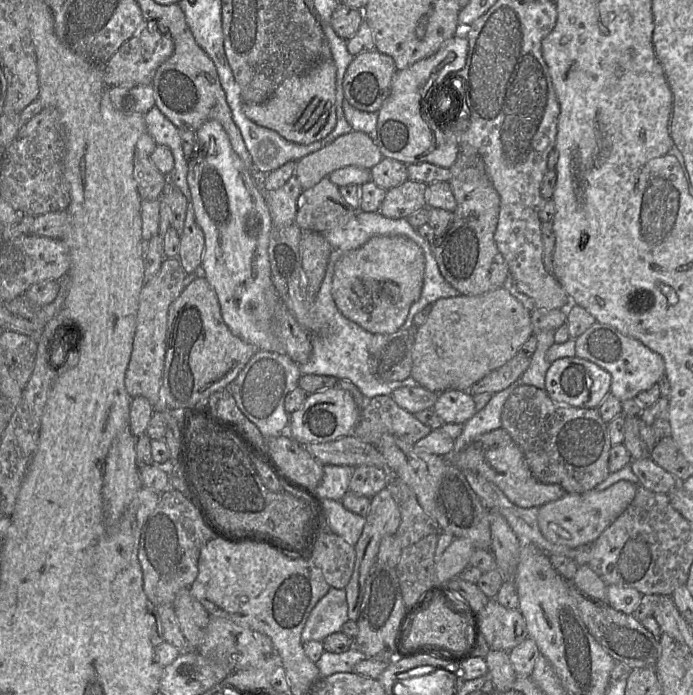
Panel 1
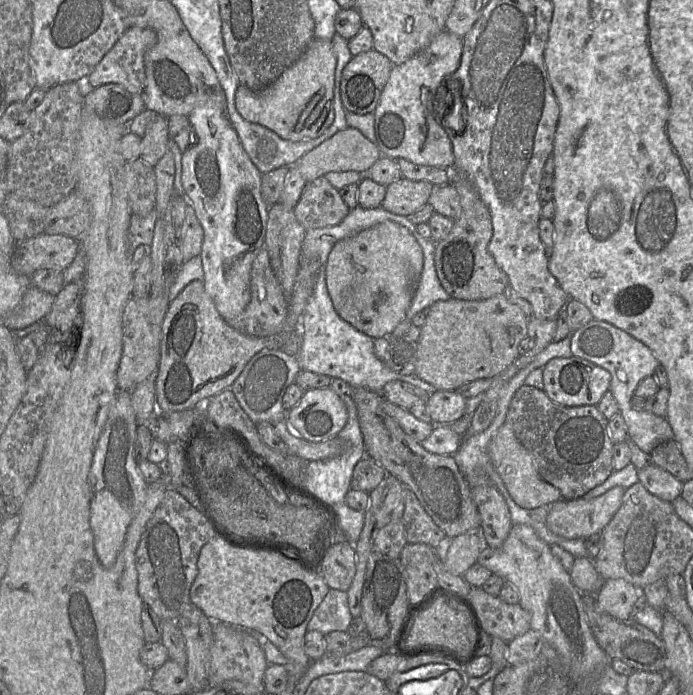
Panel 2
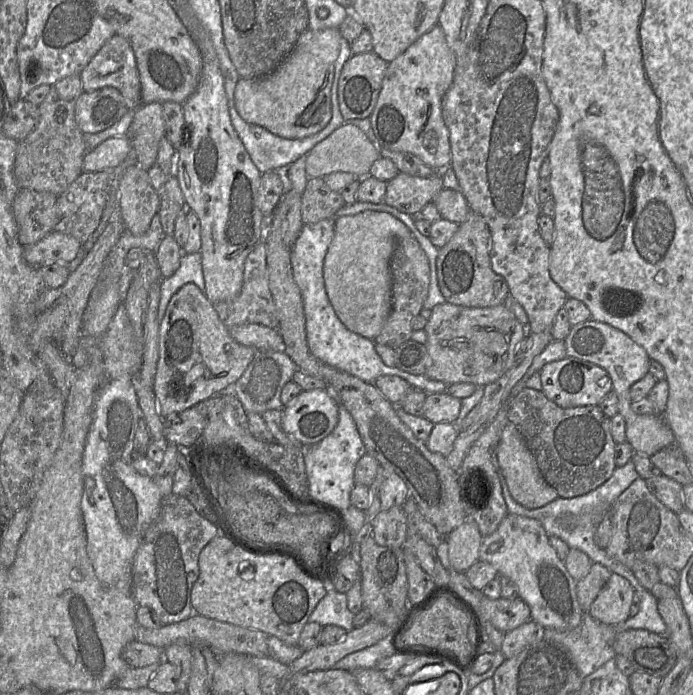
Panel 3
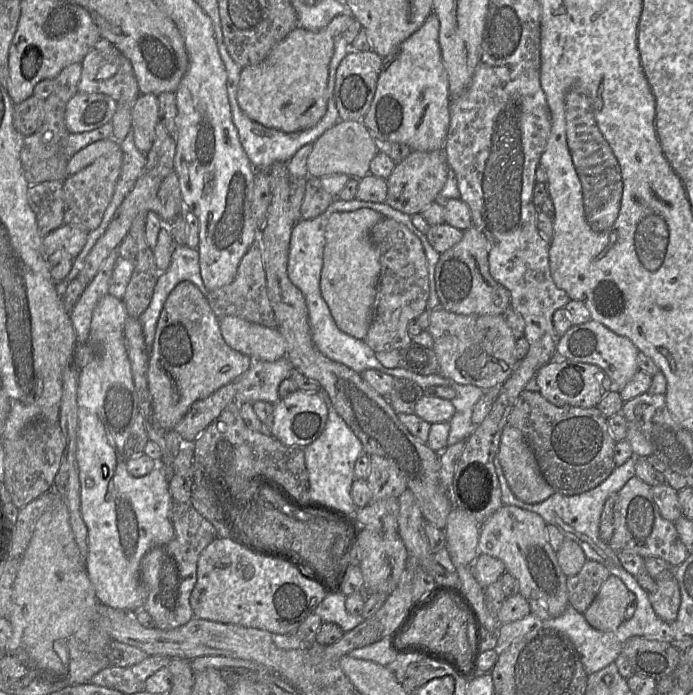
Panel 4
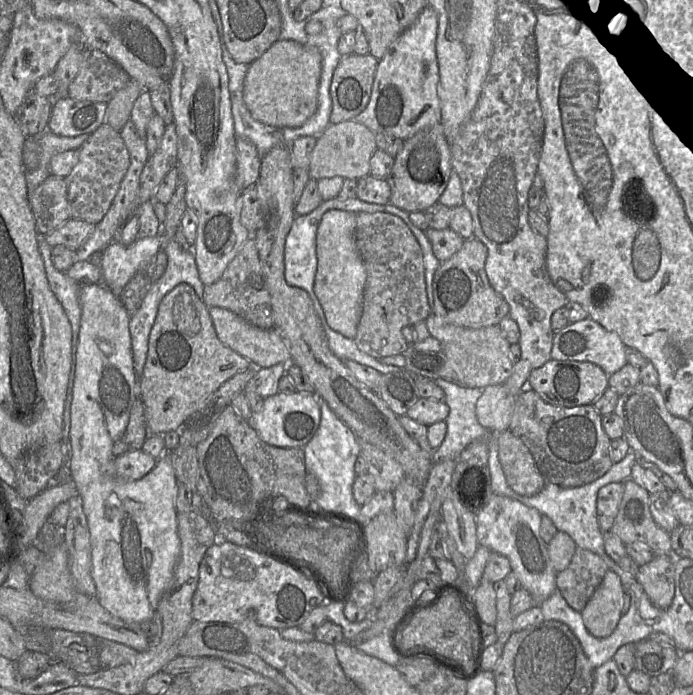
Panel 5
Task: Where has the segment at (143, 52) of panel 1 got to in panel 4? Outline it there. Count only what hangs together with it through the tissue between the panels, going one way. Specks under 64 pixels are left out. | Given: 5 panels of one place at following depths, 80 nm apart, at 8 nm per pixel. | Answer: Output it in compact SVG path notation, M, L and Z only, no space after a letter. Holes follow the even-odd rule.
M101 38L82 61L78 93L101 93L110 96L119 104L133 105L140 90L131 62L111 42Z

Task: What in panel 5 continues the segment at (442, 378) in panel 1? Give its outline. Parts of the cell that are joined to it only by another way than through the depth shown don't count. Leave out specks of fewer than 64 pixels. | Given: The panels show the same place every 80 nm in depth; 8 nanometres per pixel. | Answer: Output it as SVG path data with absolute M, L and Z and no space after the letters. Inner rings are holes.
M433 313L425 321L430 335L441 343L441 351L458 379L457 385L484 389L502 385L511 376L514 367L510 360L511 344L502 336L498 325L471 329L445 323Z

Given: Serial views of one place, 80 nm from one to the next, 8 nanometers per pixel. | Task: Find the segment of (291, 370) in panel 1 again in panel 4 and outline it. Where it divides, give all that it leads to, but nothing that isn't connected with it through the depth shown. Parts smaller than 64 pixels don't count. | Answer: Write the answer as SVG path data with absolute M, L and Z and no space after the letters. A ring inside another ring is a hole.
M286 356L273 362L252 360L249 370L236 380L237 390L233 402L253 404L265 401L275 404L280 399L279 385L289 378L293 368Z

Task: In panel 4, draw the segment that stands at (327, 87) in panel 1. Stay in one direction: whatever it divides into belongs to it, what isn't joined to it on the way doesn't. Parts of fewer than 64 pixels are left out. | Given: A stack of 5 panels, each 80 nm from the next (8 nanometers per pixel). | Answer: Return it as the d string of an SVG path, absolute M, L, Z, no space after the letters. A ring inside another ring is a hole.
M346 12L334 17L327 27L317 32L297 27L273 47L265 60L244 67L237 92L241 110L253 121L286 133L315 126L327 110L329 63L335 41L353 20L355 18Z

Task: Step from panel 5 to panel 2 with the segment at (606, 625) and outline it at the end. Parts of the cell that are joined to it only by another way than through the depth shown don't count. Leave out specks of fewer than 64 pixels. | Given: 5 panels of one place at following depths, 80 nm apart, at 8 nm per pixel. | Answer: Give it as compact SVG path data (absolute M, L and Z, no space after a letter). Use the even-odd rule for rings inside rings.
M608 579L595 594L596 606L619 620L627 620L639 592L639 588L624 579Z

